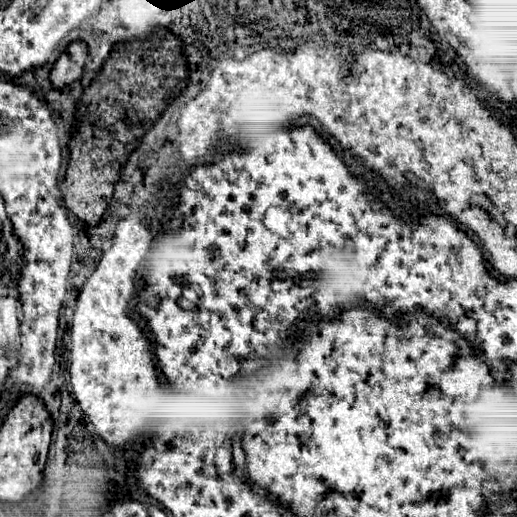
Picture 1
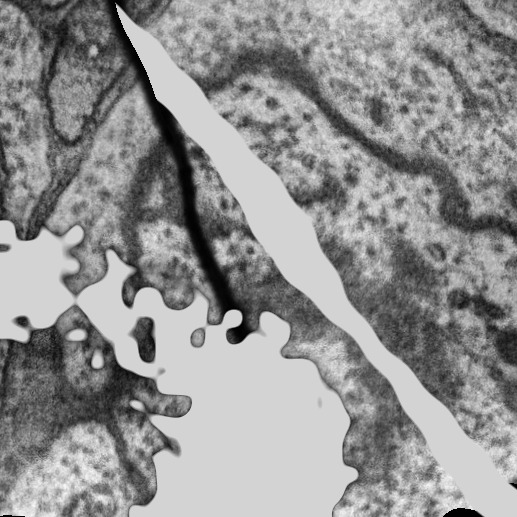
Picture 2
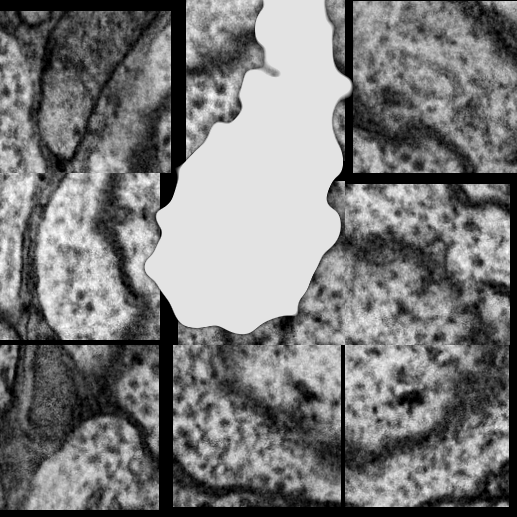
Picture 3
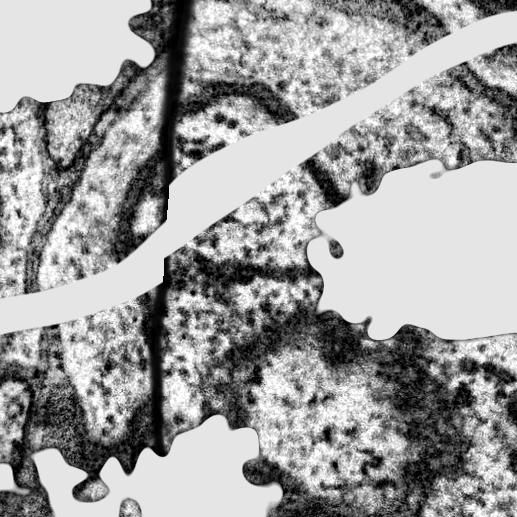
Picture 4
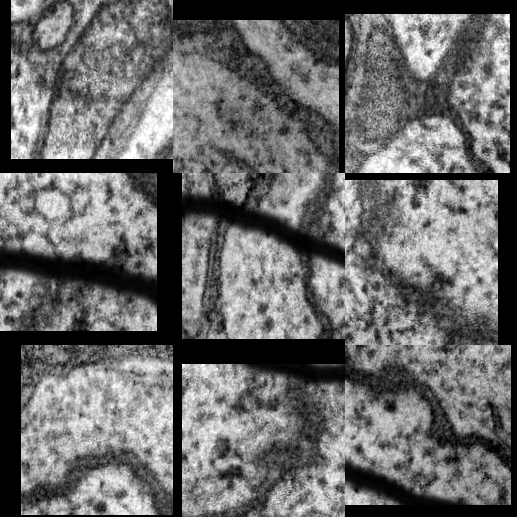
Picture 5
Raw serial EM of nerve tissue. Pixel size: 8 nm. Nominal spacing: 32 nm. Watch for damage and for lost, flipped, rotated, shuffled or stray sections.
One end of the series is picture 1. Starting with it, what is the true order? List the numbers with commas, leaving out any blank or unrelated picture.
1, 3, 5, 4, 2

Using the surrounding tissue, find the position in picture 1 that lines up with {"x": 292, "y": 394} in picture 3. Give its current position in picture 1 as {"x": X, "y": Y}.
{"x": 314, "y": 488}

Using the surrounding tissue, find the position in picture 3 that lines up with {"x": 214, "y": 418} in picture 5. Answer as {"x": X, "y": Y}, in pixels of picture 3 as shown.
{"x": 387, "y": 348}

